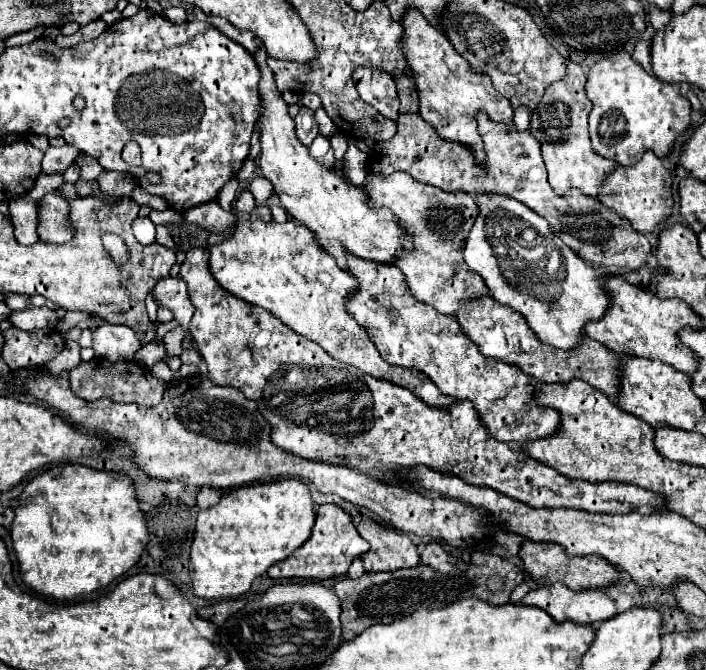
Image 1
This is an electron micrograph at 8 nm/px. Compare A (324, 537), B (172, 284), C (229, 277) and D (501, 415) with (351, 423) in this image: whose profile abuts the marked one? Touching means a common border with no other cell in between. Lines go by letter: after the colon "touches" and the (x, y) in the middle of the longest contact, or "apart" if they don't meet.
A: apart
B: touches (189, 299)
C: touches (316, 342)
D: touches (486, 426)

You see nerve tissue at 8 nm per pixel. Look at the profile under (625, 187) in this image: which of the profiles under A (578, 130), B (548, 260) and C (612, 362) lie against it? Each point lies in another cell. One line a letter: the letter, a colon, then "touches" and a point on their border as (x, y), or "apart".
A: touches (604, 180)
B: apart
C: apart

